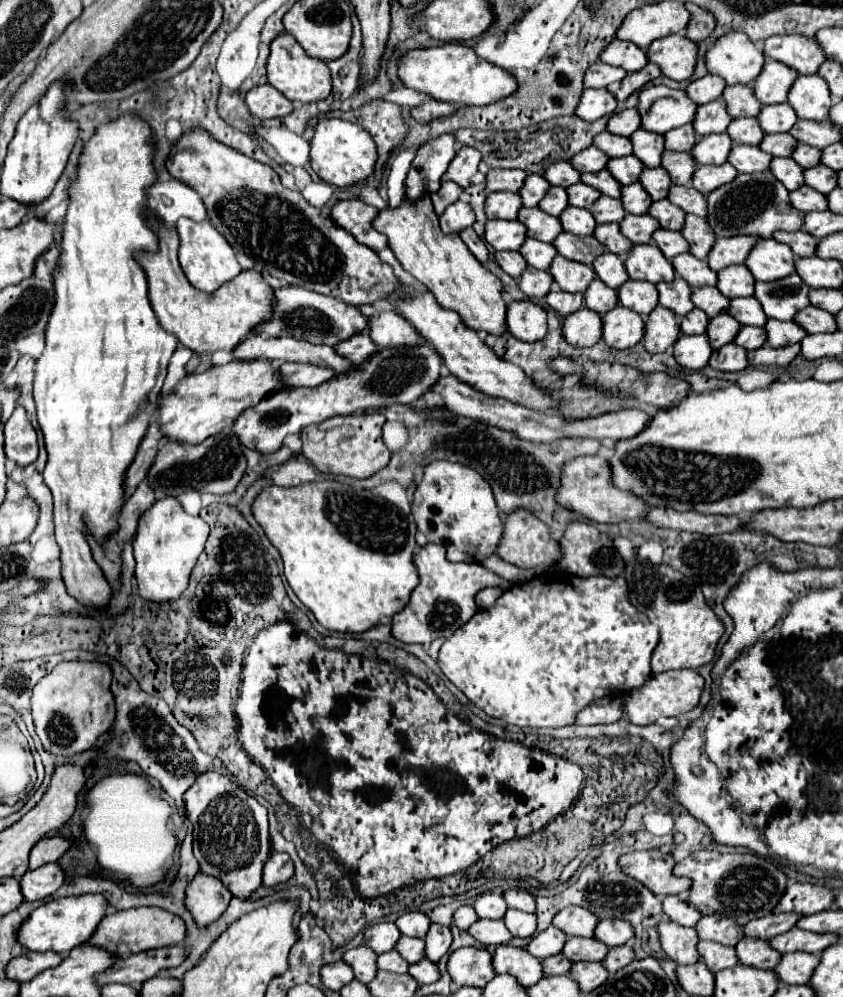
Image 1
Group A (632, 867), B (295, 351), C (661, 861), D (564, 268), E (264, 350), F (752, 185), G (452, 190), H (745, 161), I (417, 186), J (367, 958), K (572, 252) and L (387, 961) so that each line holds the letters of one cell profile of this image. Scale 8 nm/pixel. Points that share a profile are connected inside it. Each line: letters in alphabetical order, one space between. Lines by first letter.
A C
B E
D
F
G
H
I
J
K
L

